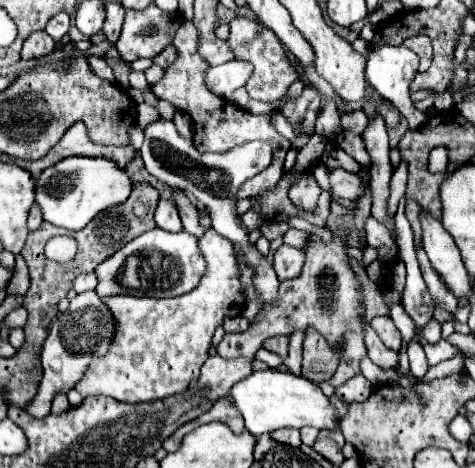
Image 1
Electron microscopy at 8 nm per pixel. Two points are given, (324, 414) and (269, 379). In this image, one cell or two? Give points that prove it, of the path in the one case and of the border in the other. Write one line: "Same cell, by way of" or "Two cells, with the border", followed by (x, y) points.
Same cell, by way of (297, 403)

